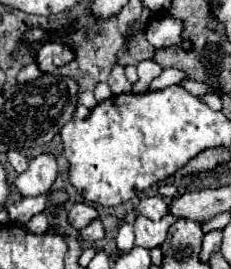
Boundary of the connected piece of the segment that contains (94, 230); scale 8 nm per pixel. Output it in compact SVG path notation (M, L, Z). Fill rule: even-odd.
M95 219L93 223L89 223L85 229L81 229L81 231L79 231L79 237L81 237L83 241L87 241L87 243L95 243L95 241L103 239L103 237L105 237L105 231L103 231L101 221L99 221L99 219Z

